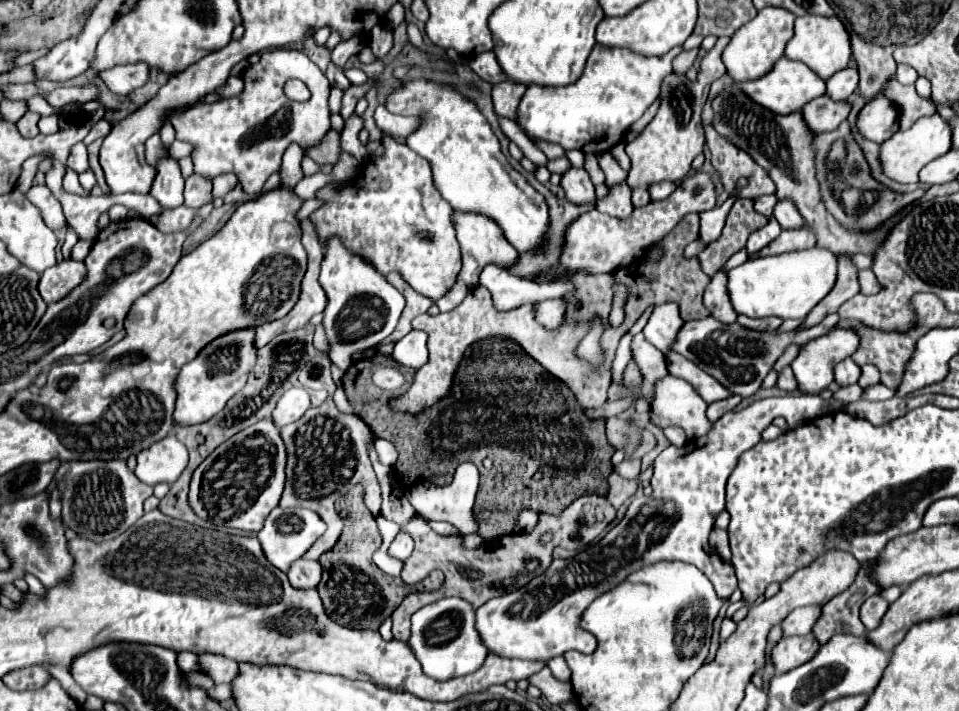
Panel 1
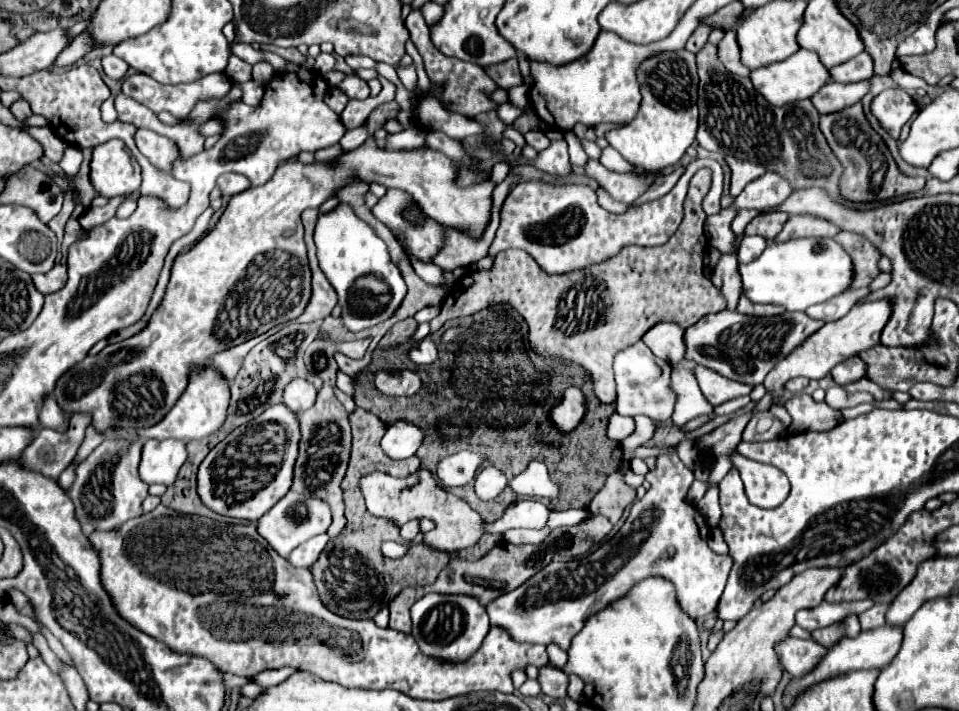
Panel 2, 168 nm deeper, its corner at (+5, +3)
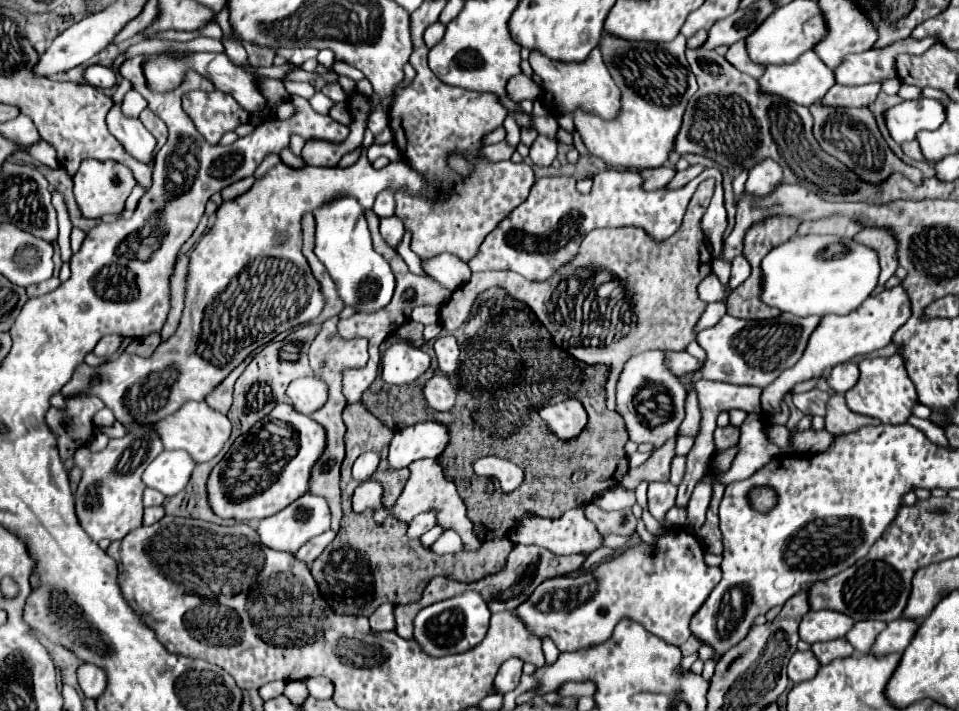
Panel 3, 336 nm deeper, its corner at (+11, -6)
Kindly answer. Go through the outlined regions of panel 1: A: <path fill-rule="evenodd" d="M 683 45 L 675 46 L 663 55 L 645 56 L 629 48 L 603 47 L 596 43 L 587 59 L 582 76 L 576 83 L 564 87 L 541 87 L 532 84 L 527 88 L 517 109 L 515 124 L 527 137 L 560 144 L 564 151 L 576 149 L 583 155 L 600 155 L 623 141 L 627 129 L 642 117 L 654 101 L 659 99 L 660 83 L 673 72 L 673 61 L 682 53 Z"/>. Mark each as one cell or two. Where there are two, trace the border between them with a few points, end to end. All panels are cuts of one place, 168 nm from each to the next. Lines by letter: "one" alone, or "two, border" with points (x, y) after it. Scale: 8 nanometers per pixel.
A: one

